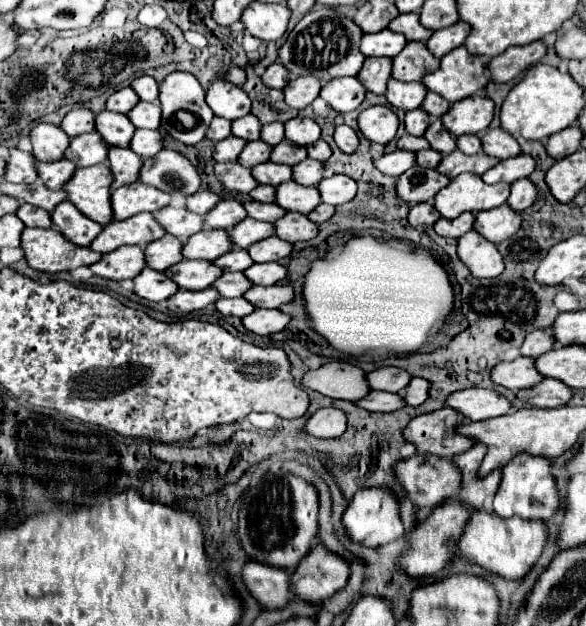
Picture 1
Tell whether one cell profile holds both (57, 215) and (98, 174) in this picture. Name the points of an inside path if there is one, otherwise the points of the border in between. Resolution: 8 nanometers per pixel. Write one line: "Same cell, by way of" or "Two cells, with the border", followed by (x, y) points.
Two cells, with the border (68, 200), (71, 200), (83, 215), (96, 221), (103, 227)

